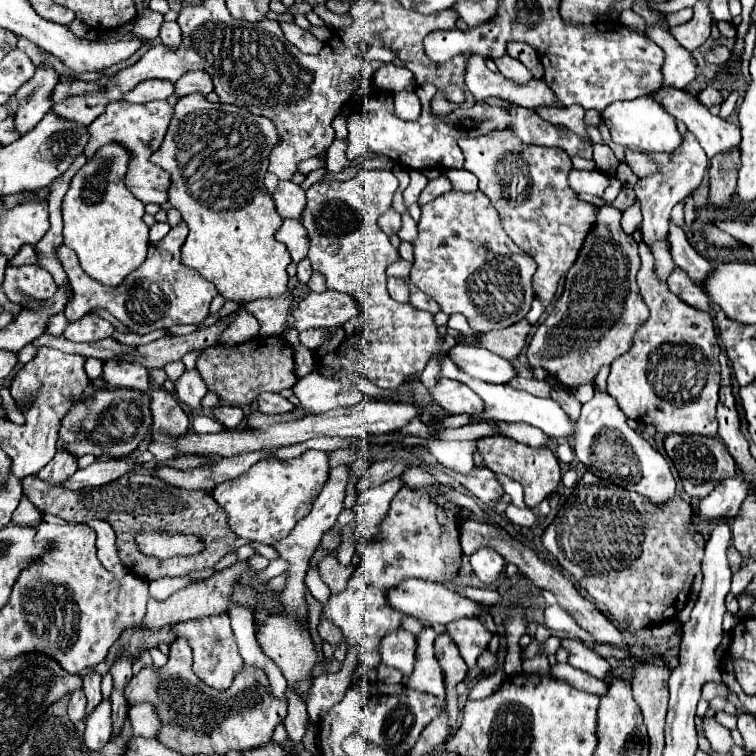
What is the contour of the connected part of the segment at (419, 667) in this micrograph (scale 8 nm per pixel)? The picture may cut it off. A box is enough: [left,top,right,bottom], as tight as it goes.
[403,627,445,701]

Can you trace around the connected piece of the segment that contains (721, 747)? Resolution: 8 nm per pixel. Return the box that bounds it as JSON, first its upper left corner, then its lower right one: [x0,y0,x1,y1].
[703,717,733,753]

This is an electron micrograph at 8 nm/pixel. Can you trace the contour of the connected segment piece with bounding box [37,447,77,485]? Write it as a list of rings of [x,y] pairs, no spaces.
[[[59,447],[55,457],[37,473],[37,477],[51,485],[59,485],[61,481],[69,479],[75,471],[77,471],[77,459],[63,447]]]

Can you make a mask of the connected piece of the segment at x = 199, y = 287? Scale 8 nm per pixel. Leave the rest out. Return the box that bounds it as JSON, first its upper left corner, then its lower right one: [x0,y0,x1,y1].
[57,221,217,335]

